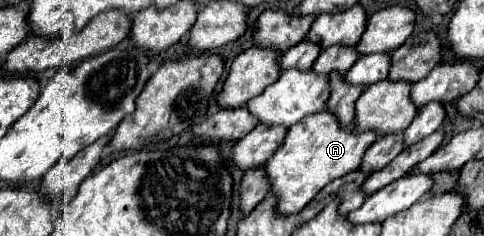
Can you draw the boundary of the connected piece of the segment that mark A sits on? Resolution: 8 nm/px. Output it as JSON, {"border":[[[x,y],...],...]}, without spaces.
{"border":[[[322,110],[318,114],[310,114],[302,122],[294,124],[284,140],[284,144],[276,150],[276,154],[266,162],[266,172],[270,178],[270,192],[280,196],[278,212],[296,214],[302,210],[326,184],[332,180],[354,172],[360,168],[366,150],[378,140],[378,134],[372,130],[354,132],[354,128],[344,128],[334,114]]]}

